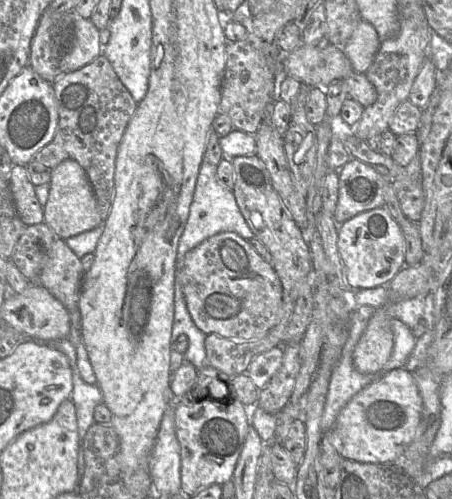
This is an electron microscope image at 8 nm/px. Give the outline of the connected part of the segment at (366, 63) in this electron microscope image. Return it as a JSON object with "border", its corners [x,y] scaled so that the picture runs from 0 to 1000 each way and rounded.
{"border":[[[801,40],[783,60],[759,104],[777,124],[788,146],[808,148],[838,102],[845,82],[830,56]]]}

